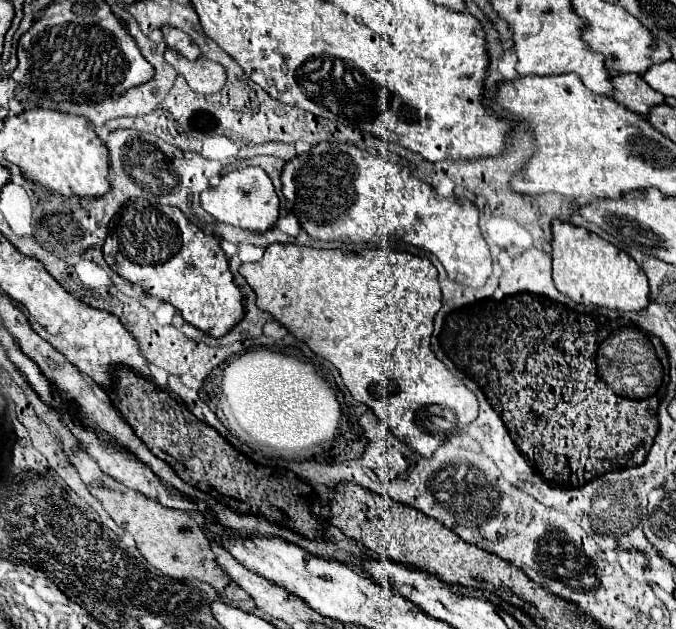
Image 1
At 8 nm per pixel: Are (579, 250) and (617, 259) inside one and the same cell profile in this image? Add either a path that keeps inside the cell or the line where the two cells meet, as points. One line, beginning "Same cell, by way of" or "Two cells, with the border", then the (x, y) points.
Same cell, by way of (599, 246), (610, 255)

